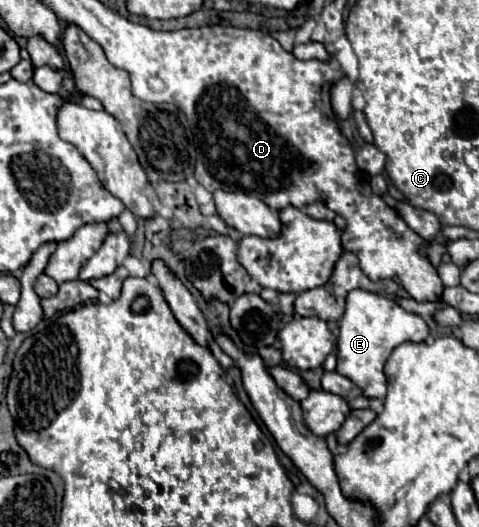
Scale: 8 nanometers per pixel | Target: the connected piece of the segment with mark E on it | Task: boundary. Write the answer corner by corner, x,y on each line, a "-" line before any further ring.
353,289
347,295
347,307
339,321
337,335
337,373
351,379
357,387
361,387
365,397
383,399
387,391
387,381
383,375
383,365
391,351
405,343
421,343
429,335
427,323
415,315
401,309
393,299
387,299
377,293
369,293
363,289

